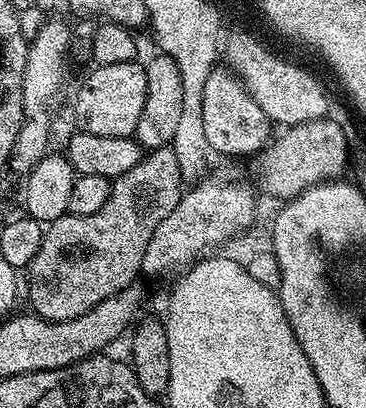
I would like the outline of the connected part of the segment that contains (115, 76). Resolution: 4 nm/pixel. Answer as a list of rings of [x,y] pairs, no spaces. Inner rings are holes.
[[[142,62],[122,63],[121,65],[92,66],[92,71],[83,79],[79,92],[75,95],[75,127],[85,133],[93,133],[93,137],[125,137],[134,136],[137,121],[141,121],[141,113],[145,109],[147,96],[147,68]]]

